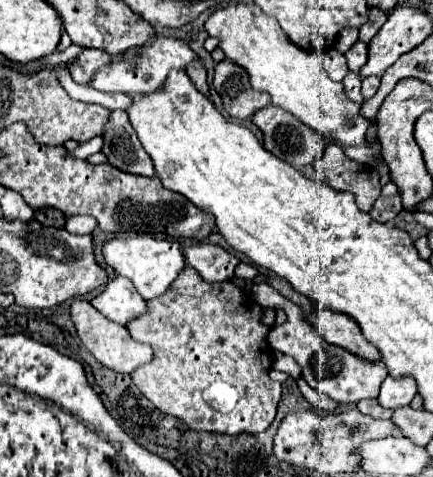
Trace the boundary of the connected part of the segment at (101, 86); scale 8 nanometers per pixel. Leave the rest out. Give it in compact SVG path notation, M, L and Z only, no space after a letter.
M155 37L151 43L143 45L141 51L143 51L143 55L141 55L141 59L137 59L137 63L125 63L125 61L115 59L113 65L101 67L101 71L97 71L91 87L99 89L99 91L151 95L163 87L169 71L185 71L189 63L199 59L191 47L187 47L181 39L173 39L173 37Z

